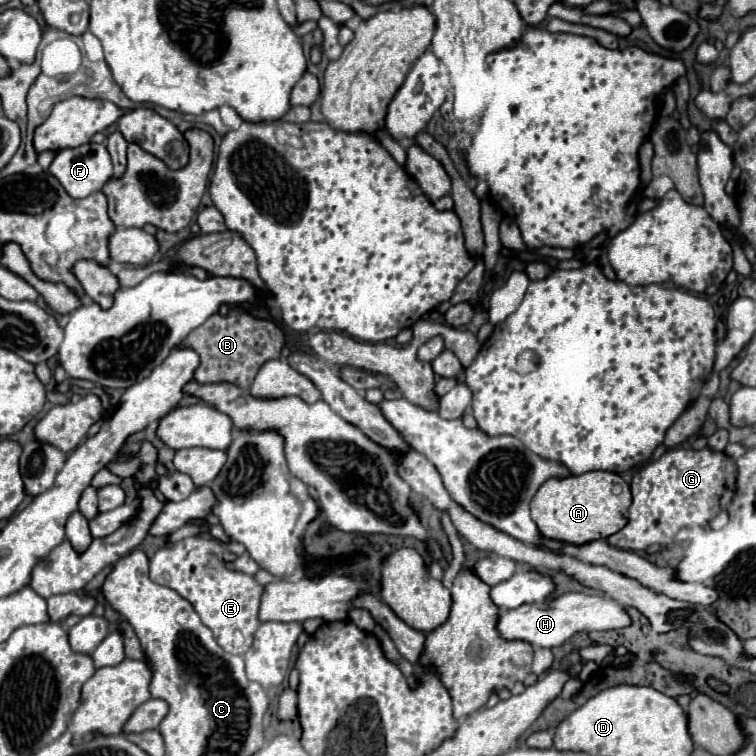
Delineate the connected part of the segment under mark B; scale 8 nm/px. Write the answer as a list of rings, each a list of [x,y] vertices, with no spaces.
[[[233,309],[227,317],[211,315],[199,329],[191,331],[181,347],[191,347],[199,353],[201,365],[195,371],[199,385],[207,383],[233,383],[239,389],[249,389],[257,371],[265,361],[279,359],[285,343],[283,331],[269,319],[257,319],[243,309]]]

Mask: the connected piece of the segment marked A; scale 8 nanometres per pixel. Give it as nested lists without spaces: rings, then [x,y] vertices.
[[[589,471],[567,479],[549,479],[531,501],[531,517],[539,531],[549,539],[583,545],[599,537],[609,537],[627,523],[625,513],[631,505],[629,485],[615,473]]]

